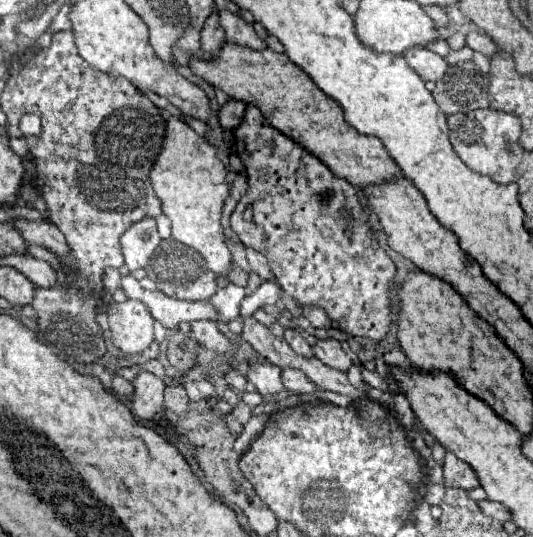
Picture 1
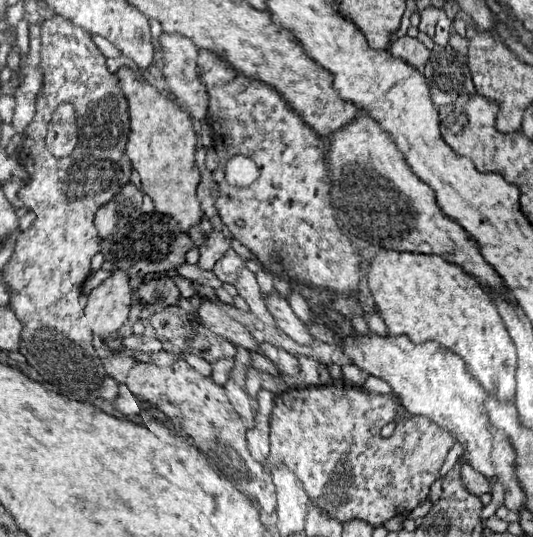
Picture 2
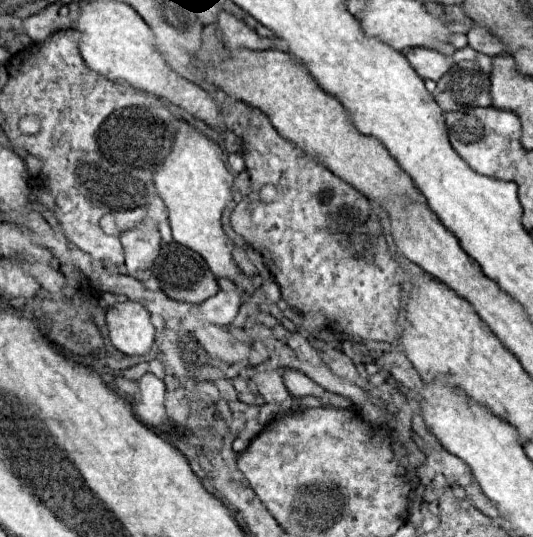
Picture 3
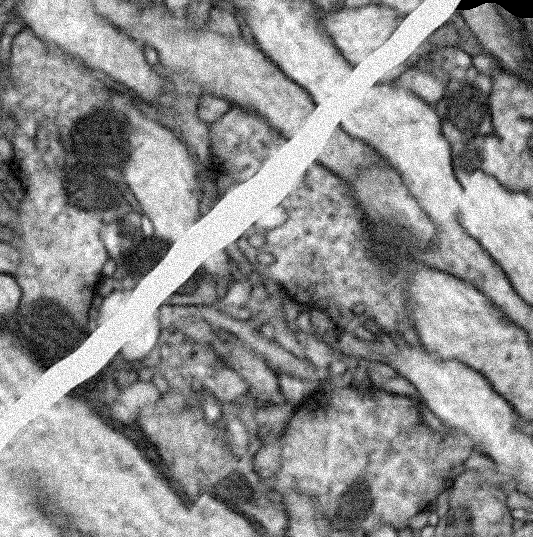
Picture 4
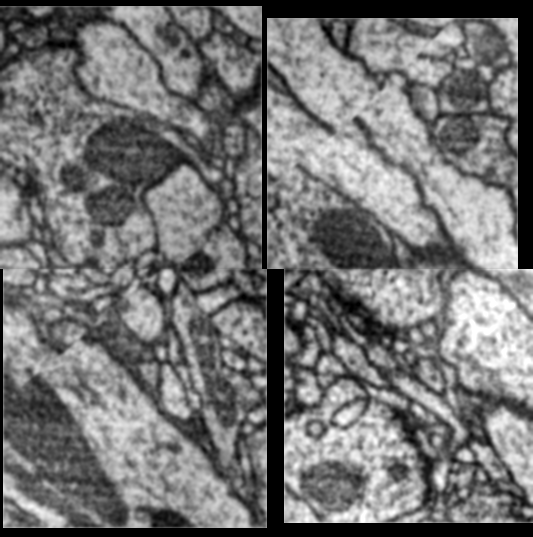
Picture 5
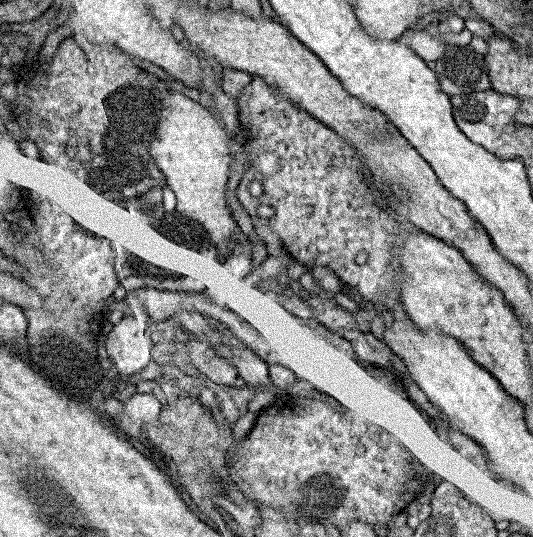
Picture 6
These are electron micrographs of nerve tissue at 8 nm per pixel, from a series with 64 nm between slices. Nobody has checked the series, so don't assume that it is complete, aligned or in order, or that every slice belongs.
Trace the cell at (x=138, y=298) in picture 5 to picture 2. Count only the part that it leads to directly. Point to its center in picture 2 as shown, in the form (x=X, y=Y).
(x=108, y=308)

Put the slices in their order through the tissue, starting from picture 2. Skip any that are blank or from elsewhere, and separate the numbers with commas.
2, 4, 6, 1, 3, 5

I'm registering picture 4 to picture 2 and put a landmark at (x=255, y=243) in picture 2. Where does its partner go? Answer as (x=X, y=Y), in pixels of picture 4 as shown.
(x=284, y=275)

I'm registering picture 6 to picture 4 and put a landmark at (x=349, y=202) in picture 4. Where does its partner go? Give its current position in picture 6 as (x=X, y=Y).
(x=345, y=153)

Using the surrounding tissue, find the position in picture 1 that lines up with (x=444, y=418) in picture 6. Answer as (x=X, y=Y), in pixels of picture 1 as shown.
(x=439, y=443)

